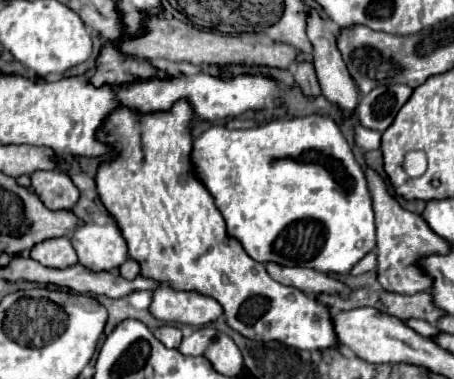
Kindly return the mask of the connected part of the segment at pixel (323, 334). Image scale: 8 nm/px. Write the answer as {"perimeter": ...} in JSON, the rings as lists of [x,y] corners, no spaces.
{"perimeter":[[[177,102],[167,114],[135,114],[125,108],[115,110],[111,118],[107,118],[103,130],[99,130],[99,138],[117,148],[119,156],[99,166],[95,178],[97,192],[127,242],[129,258],[139,262],[143,278],[151,278],[157,284],[175,290],[193,290],[215,298],[223,306],[227,324],[249,340],[277,340],[297,350],[323,350],[337,346],[327,306],[309,298],[301,290],[273,280],[265,266],[251,260],[241,244],[227,234],[225,220],[217,210],[213,196],[191,172],[189,122],[191,106],[187,106],[187,102]]]}

